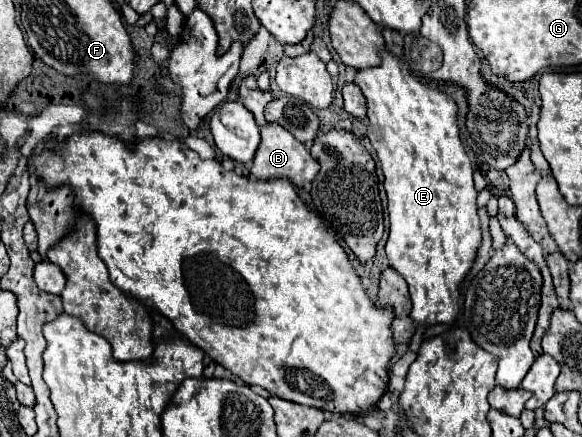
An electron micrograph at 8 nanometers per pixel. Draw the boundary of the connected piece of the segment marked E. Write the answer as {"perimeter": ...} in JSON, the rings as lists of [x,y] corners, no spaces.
{"perimeter":[[[382,53],[382,65],[374,67],[374,69],[366,69],[366,71],[358,71],[354,83],[362,89],[366,101],[368,101],[368,137],[378,153],[378,159],[382,161],[382,171],[384,171],[384,189],[386,189],[386,195],[388,195],[388,217],[390,217],[390,235],[388,235],[388,243],[386,243],[386,255],[388,255],[388,261],[390,261],[390,267],[396,269],[408,283],[410,287],[410,299],[412,299],[412,311],[410,311],[410,317],[414,323],[422,325],[422,327],[430,327],[430,325],[440,325],[440,323],[446,323],[446,325],[452,325],[460,313],[460,285],[462,281],[466,279],[468,271],[472,269],[474,261],[476,261],[476,253],[482,245],[482,229],[480,229],[480,217],[478,217],[478,205],[476,205],[476,189],[474,189],[474,169],[472,169],[472,163],[462,147],[462,141],[460,141],[460,129],[458,129],[458,123],[456,123],[456,115],[458,115],[458,107],[456,103],[444,95],[442,91],[436,91],[436,89],[430,89],[426,85],[422,85],[416,77],[410,75],[410,71],[406,69],[404,61],[400,57],[394,57],[392,53]]]}

